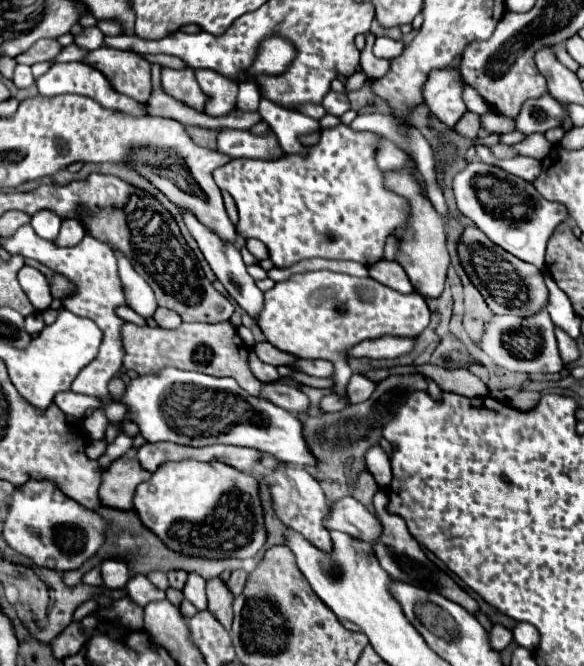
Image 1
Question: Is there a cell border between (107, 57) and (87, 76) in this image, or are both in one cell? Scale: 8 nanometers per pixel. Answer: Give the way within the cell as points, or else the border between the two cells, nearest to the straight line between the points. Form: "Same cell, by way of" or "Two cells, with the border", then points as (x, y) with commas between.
Two cells, with the border (84, 61), (84, 64), (89, 64), (96, 68), (96, 70), (100, 69), (102, 74), (105, 74), (106, 78), (112, 83), (114, 90), (140, 102)

